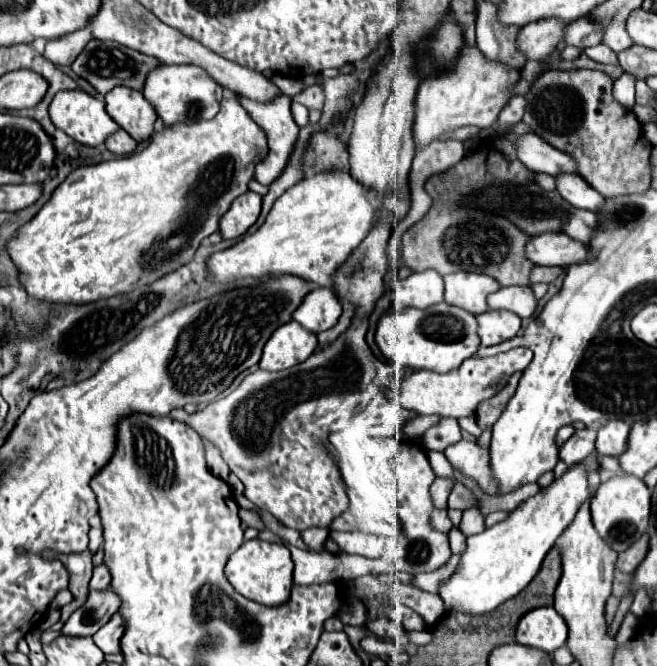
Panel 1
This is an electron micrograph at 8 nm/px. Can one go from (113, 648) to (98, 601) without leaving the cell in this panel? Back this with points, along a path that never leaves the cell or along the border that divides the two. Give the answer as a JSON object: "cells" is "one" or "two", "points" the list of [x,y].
{"cells":"two","points":[[92,637],[105,624],[107,624],[107,622],[111,619],[111,616],[113,616],[113,614],[118,613]]}

